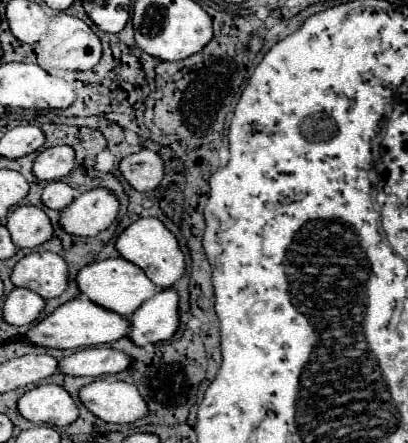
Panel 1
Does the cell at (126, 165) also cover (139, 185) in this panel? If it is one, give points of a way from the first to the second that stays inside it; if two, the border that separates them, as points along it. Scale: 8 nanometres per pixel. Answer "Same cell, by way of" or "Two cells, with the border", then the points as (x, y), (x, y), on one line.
Same cell, by way of (132, 178)

